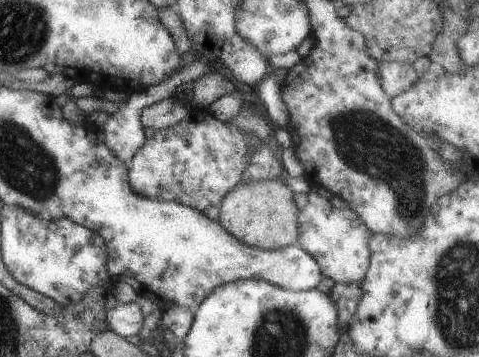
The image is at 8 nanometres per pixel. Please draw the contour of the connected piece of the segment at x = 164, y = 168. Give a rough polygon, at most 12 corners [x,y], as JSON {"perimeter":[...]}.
{"perimeter":[[192,108],[128,166],[139,195],[204,212],[240,184],[253,137]]}

